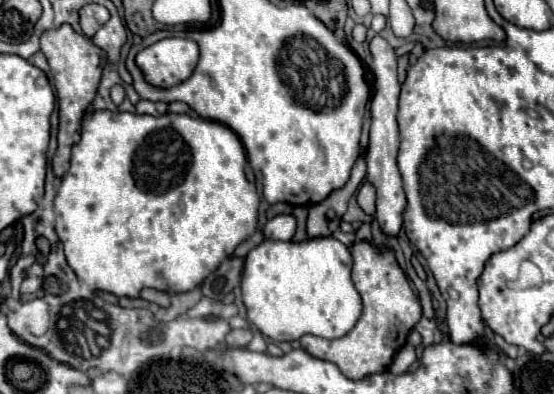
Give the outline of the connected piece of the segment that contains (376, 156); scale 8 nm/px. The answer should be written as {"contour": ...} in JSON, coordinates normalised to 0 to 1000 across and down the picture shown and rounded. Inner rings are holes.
{"contour":[[[679,89],[668,104],[671,129],[671,180],[675,180],[675,241],[668,261],[668,368],[661,388],[664,414],[664,444],[661,454],[675,464],[679,475],[679,561],[693,596],[715,602],[726,576],[726,541],[733,525],[733,500],[726,480],[726,449],[715,424],[715,388],[718,388],[718,317],[715,317],[715,282],[718,282],[718,241],[722,241],[722,211],[715,195],[715,135],[711,124]]]}

